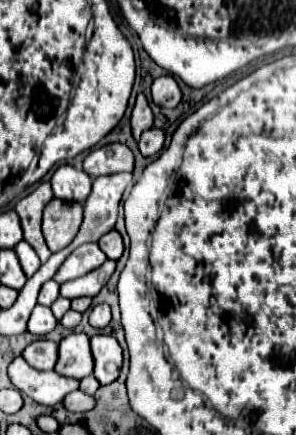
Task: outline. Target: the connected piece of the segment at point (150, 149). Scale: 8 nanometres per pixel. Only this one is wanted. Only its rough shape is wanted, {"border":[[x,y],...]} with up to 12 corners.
{"border":[[153,127],[139,139],[143,157],[157,155],[165,141],[163,129]]}

